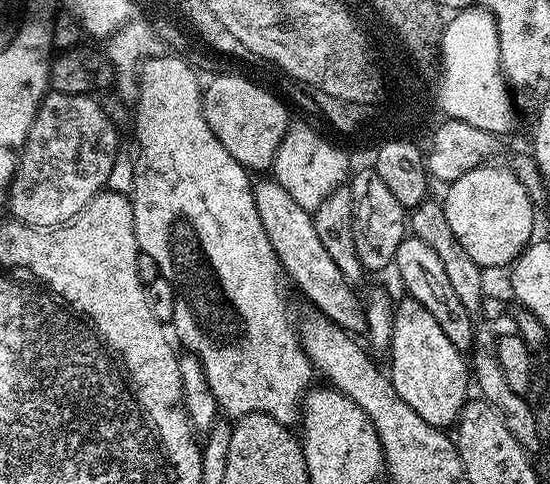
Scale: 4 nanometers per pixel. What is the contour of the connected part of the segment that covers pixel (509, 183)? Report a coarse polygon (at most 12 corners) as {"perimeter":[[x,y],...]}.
{"perimeter":[[486,164],[448,183],[447,224],[483,268],[534,241],[534,199]]}

